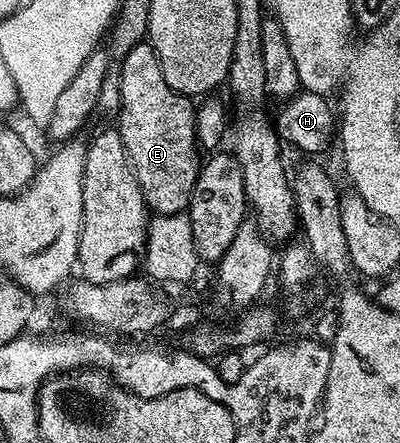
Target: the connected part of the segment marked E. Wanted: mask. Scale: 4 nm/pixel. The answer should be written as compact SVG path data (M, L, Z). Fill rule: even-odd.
M145 41L134 45L134 49L130 49L130 53L126 53L126 57L119 60L118 66L120 68L118 130L126 145L128 159L132 162L134 177L138 177L138 189L142 189L142 197L149 212L156 215L179 215L192 199L196 172L202 166L196 141L196 107L189 96L178 93L170 89L170 85L166 85L166 77L162 77L162 65L151 43Z

